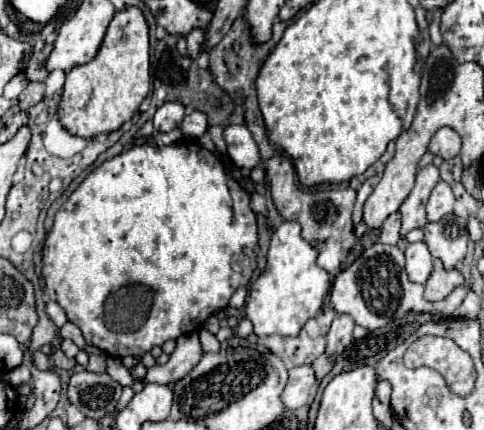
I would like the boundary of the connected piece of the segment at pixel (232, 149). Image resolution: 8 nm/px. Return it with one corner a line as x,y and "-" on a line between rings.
230,124
224,130
224,138
228,144
228,156
238,168
258,168
262,166
262,158
258,152
256,142
252,140
252,134
242,124

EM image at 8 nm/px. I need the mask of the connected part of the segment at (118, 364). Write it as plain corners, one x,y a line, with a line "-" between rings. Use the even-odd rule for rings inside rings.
108,356
106,358
106,372
110,374
112,380
116,380
122,386
128,386
128,368
122,364
122,360

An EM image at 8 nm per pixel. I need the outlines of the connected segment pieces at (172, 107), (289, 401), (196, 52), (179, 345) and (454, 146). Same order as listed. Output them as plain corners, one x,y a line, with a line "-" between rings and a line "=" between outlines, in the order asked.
166,102
162,104
156,114
154,114
154,130
156,132
170,132
174,128
178,128
184,120
184,114
186,114
186,108
184,104
180,102
=
304,364
304,366
292,368
288,384
286,384
284,394
282,394
284,406
288,410
296,410
296,408
306,406
312,398
314,386
316,386
316,374
314,374
312,366
=
192,30
192,34
186,36
188,42
188,56
198,58
202,54
202,42
204,42
204,32
202,30
=
186,334
176,340
176,350
170,354
170,360
164,366
152,366
146,372
146,380
154,384
172,384
184,378
202,358
202,346
198,334
=
442,128
434,134
434,138
430,140
430,146
428,146
428,152
434,154
434,156
440,156
440,158
454,158
458,156
460,152
460,136
454,132
454,130
448,130
448,128

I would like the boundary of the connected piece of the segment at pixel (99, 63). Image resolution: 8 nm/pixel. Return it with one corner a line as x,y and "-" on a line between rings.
128,6
114,14
106,38
96,54
96,58
84,66
76,66
66,74
66,84
62,92
62,102
58,108
58,118
62,126
80,138
94,138
102,132
114,132
124,122
128,122
134,112
138,110
140,102
150,92
150,36
148,36
148,22
140,8

